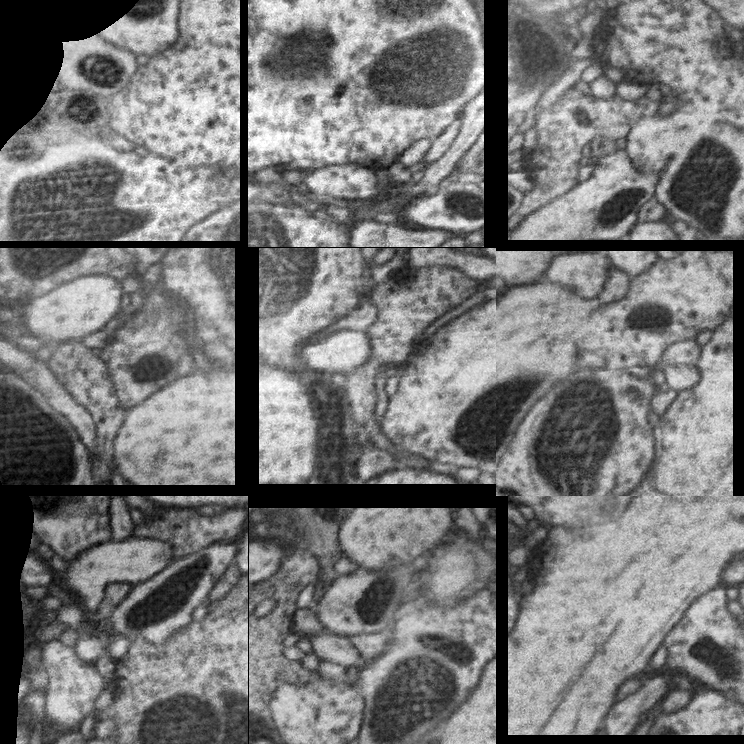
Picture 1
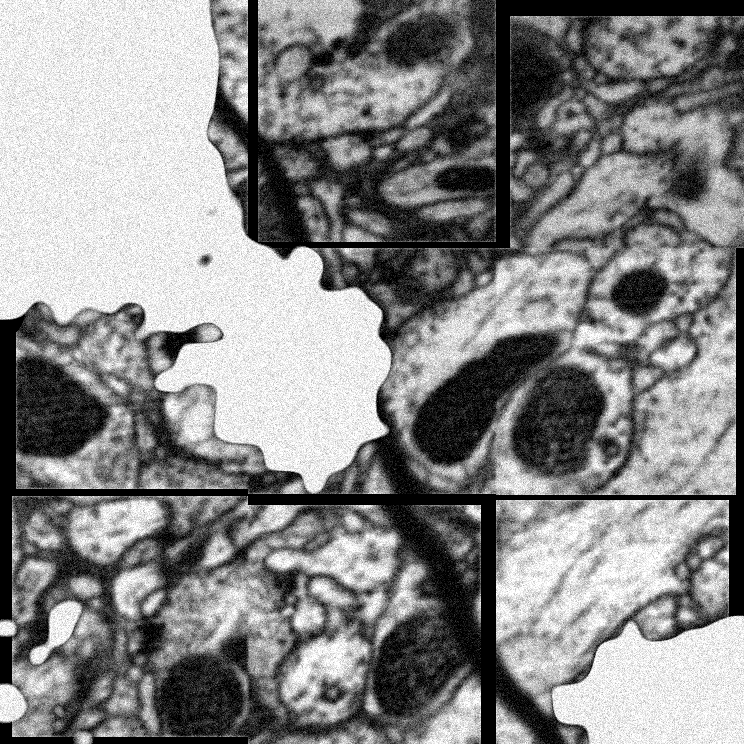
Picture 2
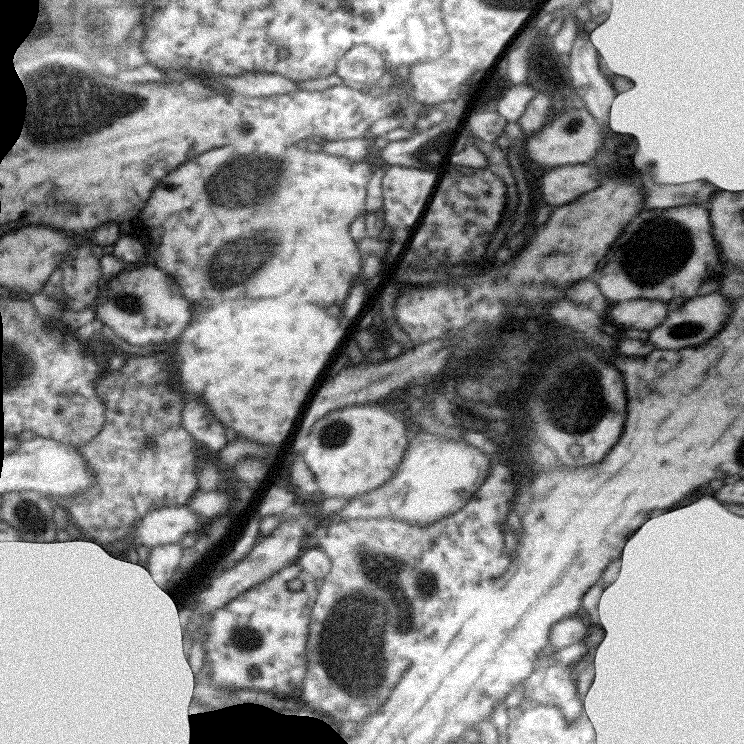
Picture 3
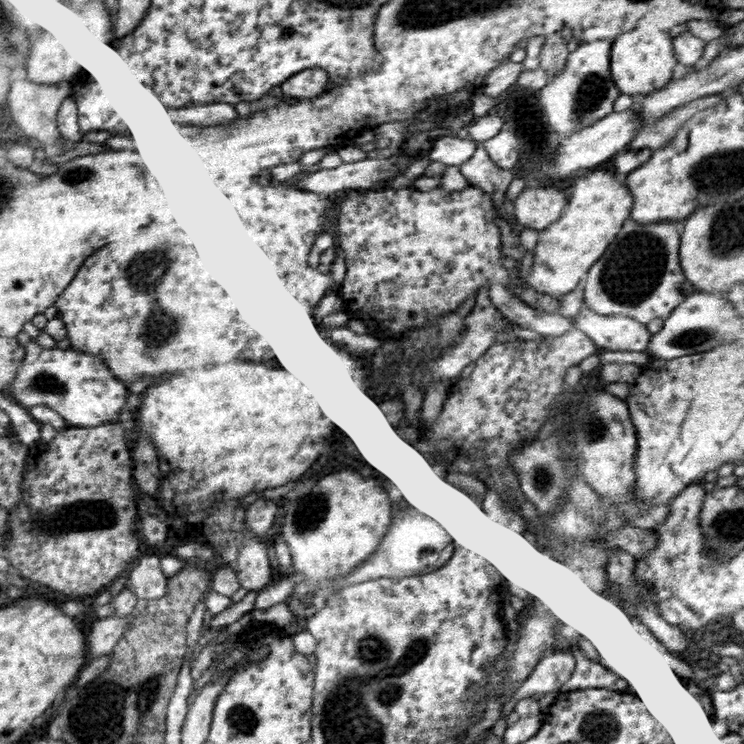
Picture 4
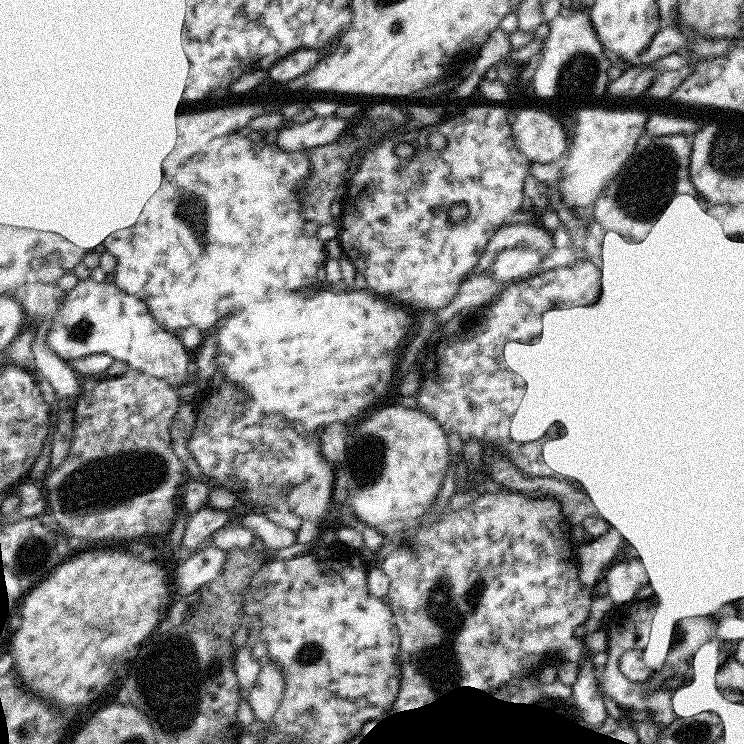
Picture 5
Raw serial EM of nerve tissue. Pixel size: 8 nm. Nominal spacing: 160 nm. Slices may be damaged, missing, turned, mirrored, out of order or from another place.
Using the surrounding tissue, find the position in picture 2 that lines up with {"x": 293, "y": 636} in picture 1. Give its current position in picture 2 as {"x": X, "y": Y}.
{"x": 298, "y": 590}

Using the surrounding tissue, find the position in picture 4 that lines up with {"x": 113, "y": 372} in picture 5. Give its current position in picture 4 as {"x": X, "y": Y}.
{"x": 59, "y": 423}

